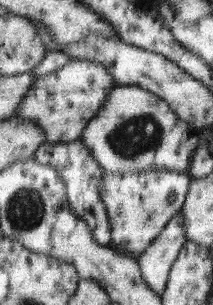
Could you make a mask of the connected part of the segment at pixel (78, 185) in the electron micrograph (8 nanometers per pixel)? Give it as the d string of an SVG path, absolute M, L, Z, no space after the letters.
M80 138L70 143L44 143L36 150L33 159L42 164L50 164L58 170L58 174L64 180L67 193L67 202L71 210L78 214L88 225L94 240L100 246L109 246L111 242L111 225L108 212L104 209L103 202L100 201L99 186L100 177L104 175L104 169L101 168L96 156L88 152Z

